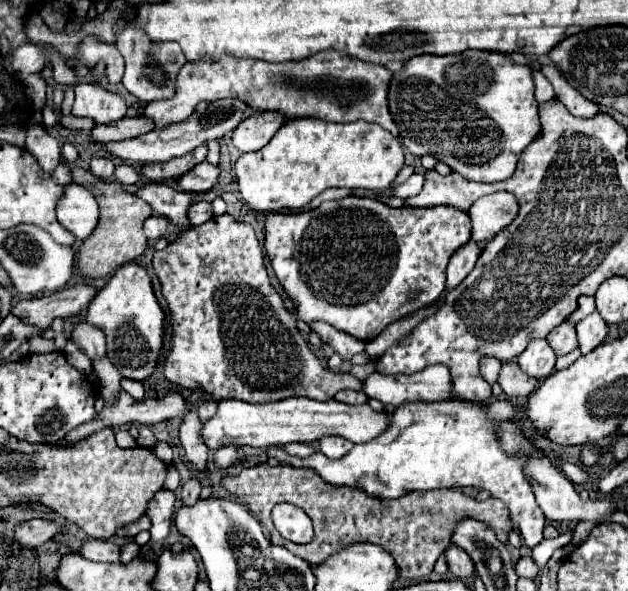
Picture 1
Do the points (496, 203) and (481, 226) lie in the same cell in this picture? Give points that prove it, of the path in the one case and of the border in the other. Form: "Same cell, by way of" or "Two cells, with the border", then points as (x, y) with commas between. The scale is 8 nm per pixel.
Same cell, by way of (488, 216)

